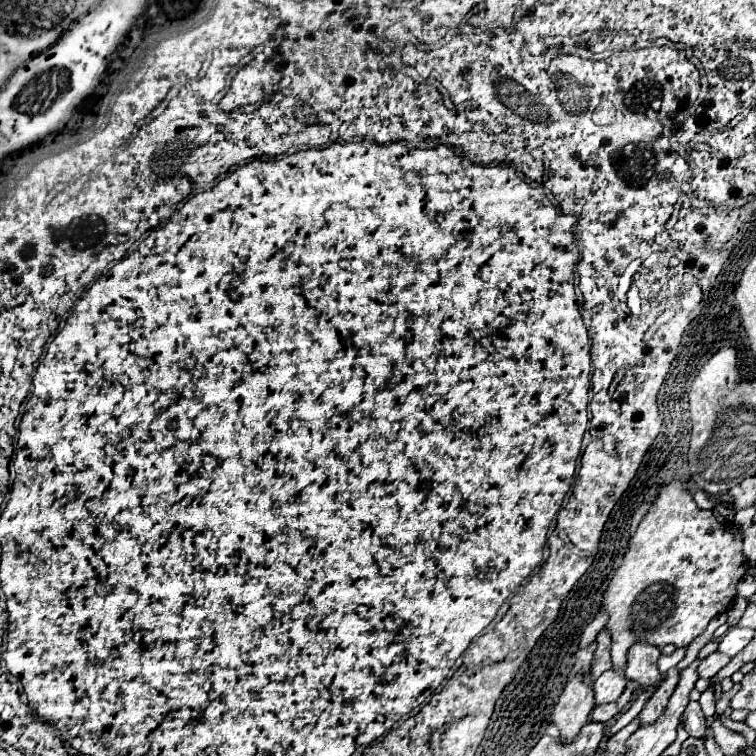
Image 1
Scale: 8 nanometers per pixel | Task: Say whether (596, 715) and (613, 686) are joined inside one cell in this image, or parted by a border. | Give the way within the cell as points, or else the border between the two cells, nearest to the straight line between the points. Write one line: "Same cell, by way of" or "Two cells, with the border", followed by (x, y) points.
Two cells, with the border (596, 705), (604, 705), (619, 700), (619, 697), (623, 694), (623, 691), (626, 689), (626, 686), (630, 684)

